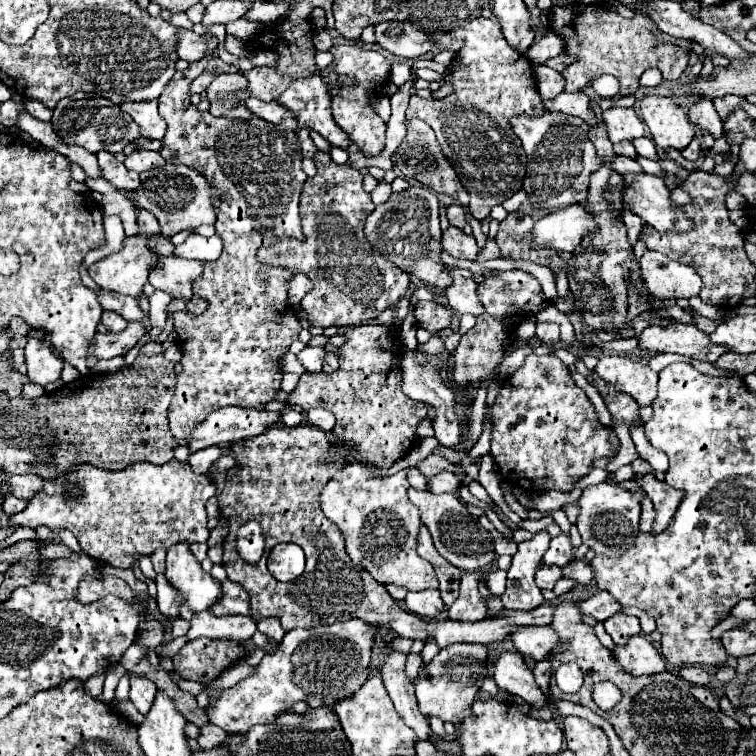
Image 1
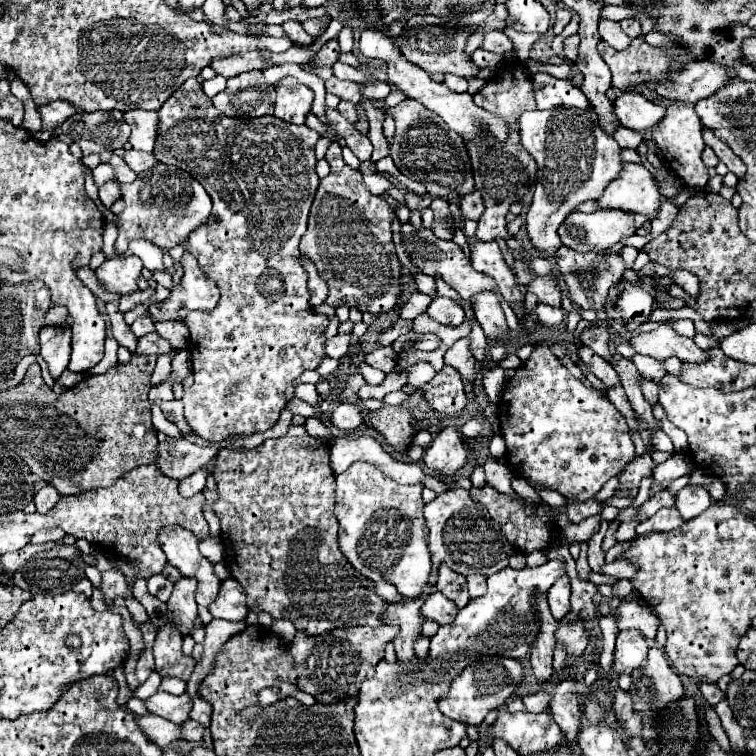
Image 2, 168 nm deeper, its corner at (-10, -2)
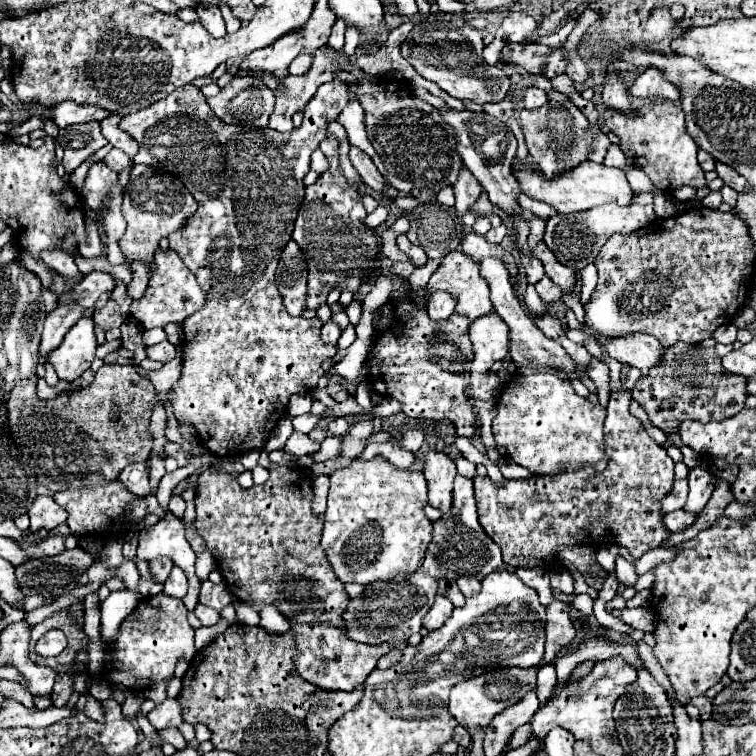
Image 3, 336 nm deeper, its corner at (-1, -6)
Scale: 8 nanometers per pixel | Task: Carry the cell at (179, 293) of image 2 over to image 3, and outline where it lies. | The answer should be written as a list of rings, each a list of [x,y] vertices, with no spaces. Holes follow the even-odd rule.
[[[157,249],[155,263],[157,263],[157,269],[155,269],[153,277],[149,279],[149,287],[147,287],[145,295],[141,299],[133,301],[133,305],[131,305],[131,315],[141,323],[143,329],[165,327],[169,323],[179,325],[179,323],[183,323],[185,317],[199,311],[207,299],[205,291],[197,283],[197,277],[183,265],[183,261],[175,255],[173,249],[167,249],[167,251]]]

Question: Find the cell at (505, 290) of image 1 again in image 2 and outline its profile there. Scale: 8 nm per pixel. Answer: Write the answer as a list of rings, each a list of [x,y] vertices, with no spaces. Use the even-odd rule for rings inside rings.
[[[536,277],[528,289],[538,297],[540,303],[560,307],[560,287],[554,277]]]

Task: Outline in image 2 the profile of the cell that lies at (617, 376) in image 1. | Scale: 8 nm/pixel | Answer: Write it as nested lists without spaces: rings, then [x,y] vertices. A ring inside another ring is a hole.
[[[640,379],[640,387],[642,387],[642,393],[644,393],[644,399],[646,399],[650,405],[656,405],[656,403],[658,403],[658,385],[656,385],[654,381]]]

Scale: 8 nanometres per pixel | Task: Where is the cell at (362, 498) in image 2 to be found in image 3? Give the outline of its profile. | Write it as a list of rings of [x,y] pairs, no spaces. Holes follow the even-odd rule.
[[[383,457],[371,461],[357,461],[351,467],[339,469],[331,475],[331,487],[325,511],[325,529],[321,537],[321,547],[337,575],[343,583],[371,585],[377,581],[395,579],[399,573],[415,573],[427,551],[431,539],[431,521],[425,517],[423,507],[427,503],[427,483],[421,471],[401,471],[387,463]]]

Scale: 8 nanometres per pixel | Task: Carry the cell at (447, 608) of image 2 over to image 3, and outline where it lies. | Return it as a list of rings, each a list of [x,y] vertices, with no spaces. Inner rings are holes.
[[[435,595],[435,603],[429,609],[429,613],[423,617],[423,627],[427,631],[435,631],[439,627],[443,627],[443,623],[449,619],[449,615],[453,613],[453,605],[449,599],[445,599],[443,595]]]

